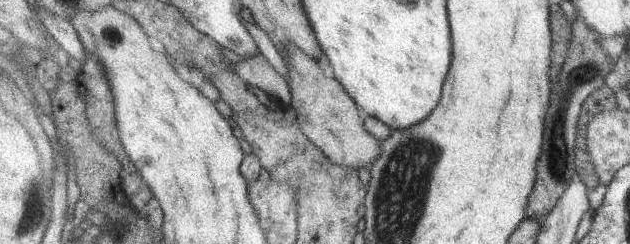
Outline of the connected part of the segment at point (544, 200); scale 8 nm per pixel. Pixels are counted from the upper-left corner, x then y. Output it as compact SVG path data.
M582 17L575 19L568 57L555 81L552 81L550 115L546 117L546 151L538 161L537 181L534 183L534 191L530 193L530 203L525 214L527 219L536 219L538 223L544 224L552 209L558 205L558 199L568 189L572 177L576 177L576 127L578 127L581 105L594 91L605 85L606 78L614 73L612 69L614 63L608 57L608 53L602 49L599 39L601 39L600 33L588 27Z

